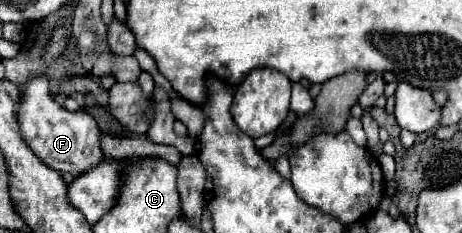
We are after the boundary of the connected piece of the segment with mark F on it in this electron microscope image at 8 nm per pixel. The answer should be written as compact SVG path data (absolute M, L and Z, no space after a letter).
M35 76L27 82L23 96L21 96L21 110L19 110L19 124L25 142L35 150L35 154L53 170L65 174L71 172L79 176L97 164L103 162L101 150L101 132L97 122L87 112L69 112L67 108L59 106L57 100L49 94L49 82L45 76Z

